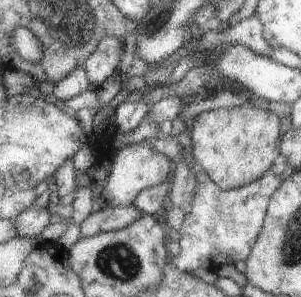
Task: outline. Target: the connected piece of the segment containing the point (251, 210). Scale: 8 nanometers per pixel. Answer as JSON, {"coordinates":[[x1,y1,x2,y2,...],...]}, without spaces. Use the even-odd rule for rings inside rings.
{"coordinates":[[201,168,194,171,194,175,195,191,189,199,189,211,184,215,178,230,179,253,171,257,171,265,184,272,193,269,216,272,221,265,244,261,265,219,269,198,281,183,283,176,273,175,267,170,247,185,222,190]]}

